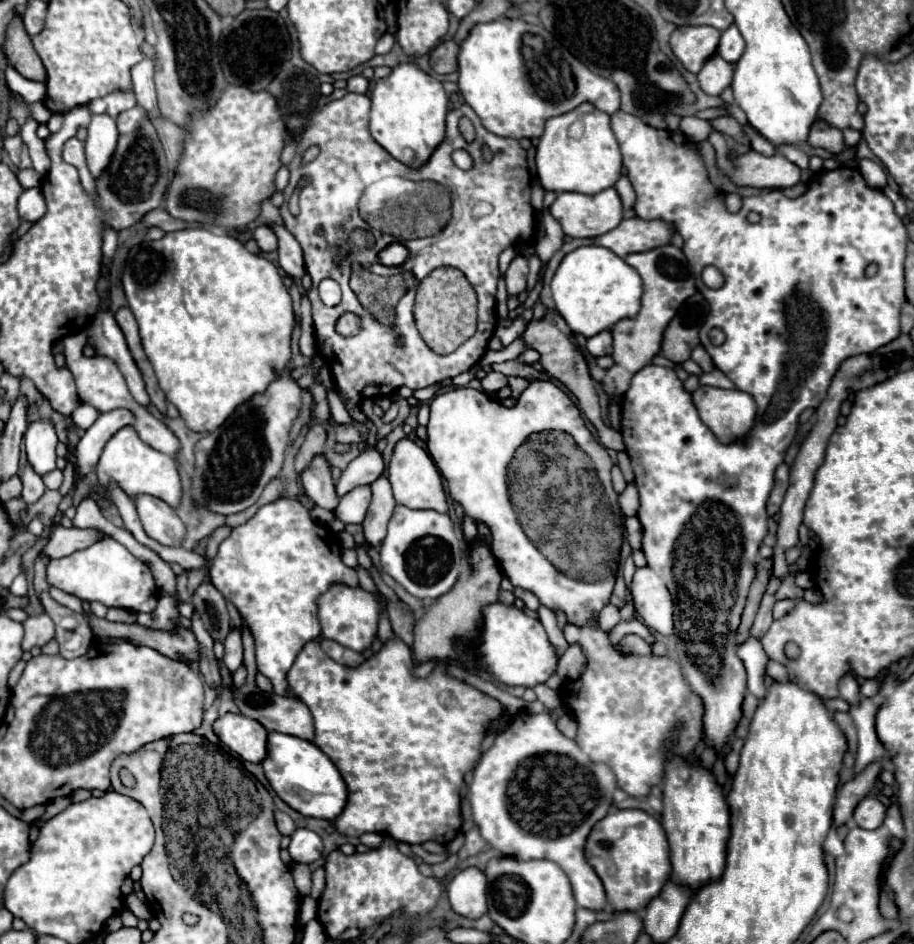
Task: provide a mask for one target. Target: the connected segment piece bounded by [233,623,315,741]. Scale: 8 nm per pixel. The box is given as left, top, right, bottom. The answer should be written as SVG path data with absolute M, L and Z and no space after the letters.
M243 623L241 633L243 633L243 664L247 669L247 681L245 681L245 685L241 689L237 689L233 693L233 699L235 699L237 707L241 709L243 715L259 721L267 731L287 733L287 735L293 735L293 737L299 737L299 739L313 741L315 739L313 717L311 717L311 711L305 707L305 703L301 703L295 697L281 697L281 695L275 695L275 693L265 693L255 685L255 676L258 673L255 658L255 641L253 641L253 635L251 635L251 631L249 631L249 627L245 623Z

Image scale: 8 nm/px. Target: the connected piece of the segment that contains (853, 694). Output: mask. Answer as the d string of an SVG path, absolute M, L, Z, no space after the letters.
M845 673L839 681L839 695L841 699L849 701L851 705L857 705L859 699L861 699L861 693L859 693L859 685L855 681L855 677L851 673Z

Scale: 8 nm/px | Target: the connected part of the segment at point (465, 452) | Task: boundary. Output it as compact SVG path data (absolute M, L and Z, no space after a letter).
M531 381L531 385L519 397L517 405L511 409L503 407L499 401L489 399L489 395L483 391L475 391L467 387L443 391L431 401L431 419L427 425L427 435L429 435L427 451L433 457L435 465L439 467L441 475L445 477L449 495L463 505L465 515L469 515L475 521L483 521L491 529L491 537L493 537L491 551L499 561L503 575L515 587L523 587L535 593L539 601L551 607L553 611L563 609L571 623L585 625L585 621L597 619L599 611L609 603L615 577L599 583L585 583L585 581L575 581L563 575L561 571L557 571L523 533L507 493L507 465L515 449L531 433L553 431L553 429L569 433L575 439L575 443L591 457L593 467L611 501L611 507L617 509L617 501L615 501L617 493L611 487L613 461L607 455L607 449L595 441L591 431L587 441L587 427L579 409L551 381Z

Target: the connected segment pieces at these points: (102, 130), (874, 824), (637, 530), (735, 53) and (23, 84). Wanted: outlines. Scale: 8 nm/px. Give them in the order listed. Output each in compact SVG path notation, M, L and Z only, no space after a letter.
M91 115L91 123L87 127L85 155L87 155L89 171L95 179L109 165L115 145L117 145L115 119L109 115Z
M865 797L853 813L853 821L863 829L877 829L883 823L885 807L875 797Z
M627 517L625 519L625 531L627 531L627 541L631 545L631 549L639 549L641 547L641 523L637 517Z
M731 25L729 29L725 29L721 33L721 41L719 41L719 47L717 47L717 53L729 61L729 63L737 63L739 57L743 55L745 51L745 41L739 33L739 29L735 25Z
M7 65L5 79L7 79L7 87L13 93L21 95L27 103L37 103L37 101L41 101L45 97L45 83L25 79L21 73L17 73L17 69L13 65Z

